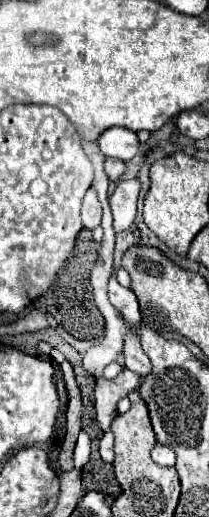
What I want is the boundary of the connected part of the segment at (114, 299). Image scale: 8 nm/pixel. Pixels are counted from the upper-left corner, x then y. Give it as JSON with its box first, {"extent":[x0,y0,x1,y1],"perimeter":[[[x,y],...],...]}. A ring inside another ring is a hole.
{"extent":[108,273,141,327],"perimeter":[[[111,273],[108,282],[109,301],[121,311],[121,315],[125,317],[125,321],[135,327],[141,321],[141,313],[139,313],[139,303],[135,299],[135,293],[121,287],[115,277],[115,273]]]}

